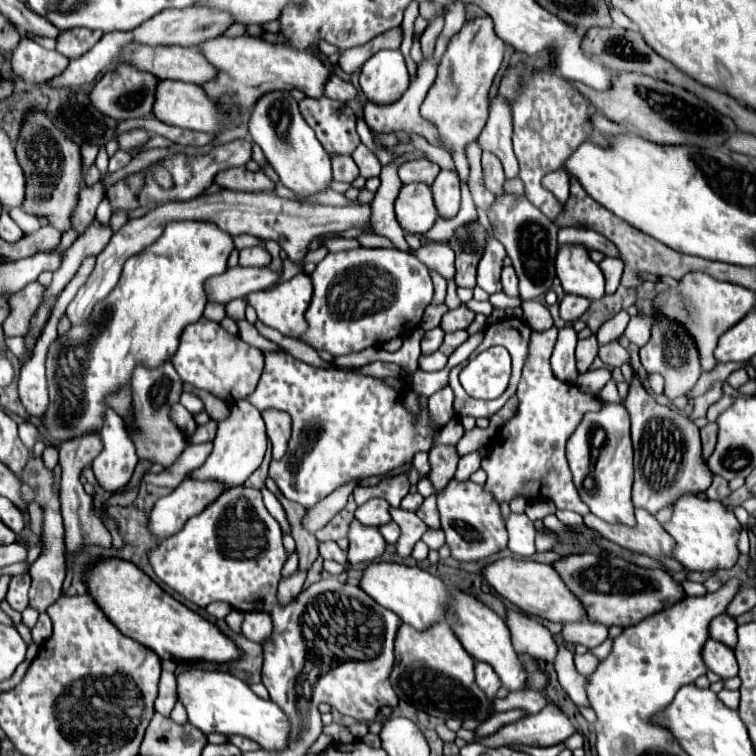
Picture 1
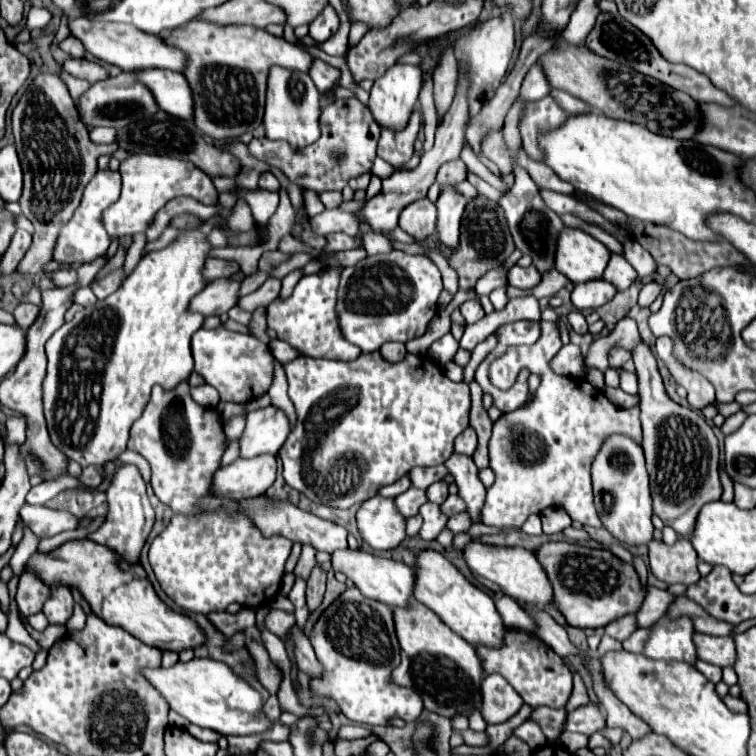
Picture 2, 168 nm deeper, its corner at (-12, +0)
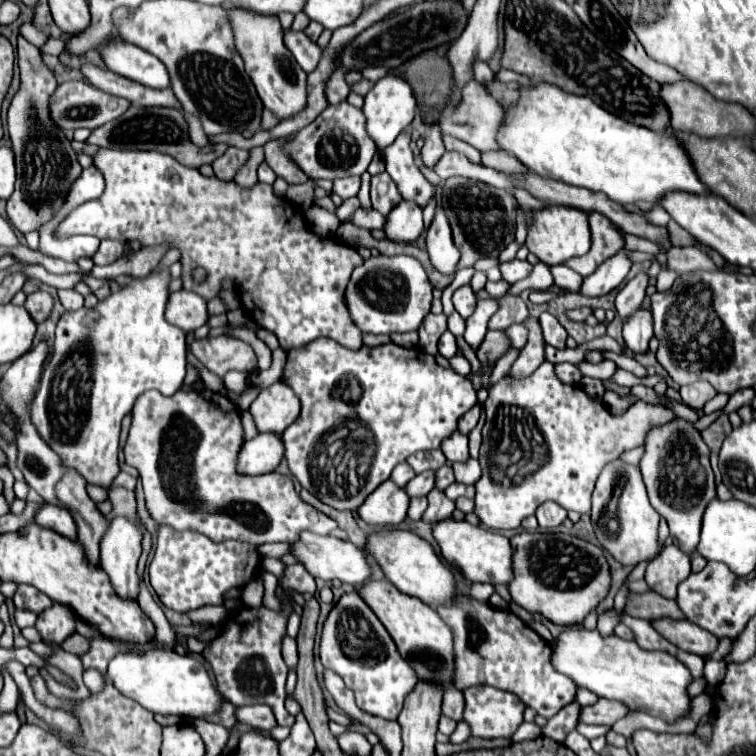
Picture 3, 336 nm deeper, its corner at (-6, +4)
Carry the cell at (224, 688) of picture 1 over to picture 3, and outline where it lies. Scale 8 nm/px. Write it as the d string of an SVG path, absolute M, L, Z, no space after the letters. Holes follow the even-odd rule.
M144 648L142 654L118 654L108 664L108 676L124 696L154 714L206 718L220 714L224 704L224 696L214 686L206 664L188 654L180 656L174 650Z

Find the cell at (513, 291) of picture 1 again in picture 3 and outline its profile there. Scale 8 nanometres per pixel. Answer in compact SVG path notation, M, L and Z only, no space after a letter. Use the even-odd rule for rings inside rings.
M510 260L510 262L504 262L500 264L500 272L502 272L502 278L512 284L512 282L518 282L518 280L524 280L530 272L532 272L532 264L528 260Z

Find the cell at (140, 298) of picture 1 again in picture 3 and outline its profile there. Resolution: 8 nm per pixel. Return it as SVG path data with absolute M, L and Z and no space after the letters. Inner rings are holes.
M164 266L164 268L158 268L154 272L150 272L148 276L144 278L132 278L128 284L124 284L120 290L116 292L110 292L108 298L100 300L94 308L78 308L78 310L70 310L70 312L64 312L58 320L58 326L56 326L56 338L54 338L54 346L52 346L52 356L44 368L44 374L42 374L42 380L40 380L40 388L36 392L36 398L34 398L34 426L38 428L38 434L46 440L46 444L50 444L50 448L62 458L62 462L74 470L78 470L86 482L90 484L96 484L96 486L104 486L104 488L110 488L112 480L116 478L116 474L120 472L118 468L118 438L120 438L120 422L122 418L130 412L130 408L134 406L134 400L146 392L146 390L160 390L162 394L174 394L182 382L184 382L184 376L186 376L186 332L182 332L178 326L172 326L166 318L164 318L164 310L166 310L166 304L168 304L168 296L170 296L170 268Z

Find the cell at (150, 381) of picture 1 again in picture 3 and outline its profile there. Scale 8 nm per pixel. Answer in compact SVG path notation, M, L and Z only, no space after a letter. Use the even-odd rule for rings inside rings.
M148 390L132 408L126 464L140 472L150 516L176 530L188 528L212 540L242 540L260 546L266 542L294 544L304 530L328 536L338 528L332 518L300 500L288 476L278 472L240 476L236 472L240 446L240 414L226 396L212 390L178 390L172 396Z

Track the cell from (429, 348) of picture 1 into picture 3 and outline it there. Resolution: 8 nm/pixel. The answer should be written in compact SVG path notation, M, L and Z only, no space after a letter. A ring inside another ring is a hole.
M448 330L440 336L440 342L438 342L438 352L440 352L444 358L452 358L452 356L458 352L456 338L454 338Z

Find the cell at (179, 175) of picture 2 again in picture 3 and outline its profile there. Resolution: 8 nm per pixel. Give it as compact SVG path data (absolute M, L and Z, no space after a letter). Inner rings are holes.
M100 148L100 152L94 156L94 166L104 174L106 178L106 190L104 194L98 198L98 200L92 200L92 202L86 202L82 206L78 206L74 212L70 212L70 216L58 226L58 236L74 236L74 234L92 234L100 240L104 238L114 238L114 240L124 240L124 242L130 242L130 240L140 240L142 246L158 246L158 244L164 244L168 242L170 248L178 248L182 252L182 280L184 280L184 288L186 290L192 290L192 292L198 292L200 296L206 296L206 300L212 300L218 292L220 292L220 280L222 278L232 278L238 286L238 294L240 294L240 302L242 302L242 310L246 312L248 318L254 318L254 322L258 322L262 328L270 330L276 334L276 338L280 340L280 346L288 352L292 348L302 348L306 346L310 340L316 340L316 338L332 338L336 340L338 344L350 348L350 350L358 350L362 346L362 334L358 332L358 328L354 328L352 320L350 320L350 314L346 312L346 304L344 304L344 288L346 288L346 280L350 278L350 272L362 264L362 258L360 254L356 252L356 248L352 246L344 246L336 240L322 240L318 238L312 230L310 230L310 224L306 222L304 214L290 202L290 200L282 200L278 196L274 196L272 192L272 186L270 184L262 184L258 182L254 188L250 190L244 190L240 186L236 186L236 182L222 182L218 180L216 176L212 178L206 178L202 176L198 170L194 168L186 168L182 164L178 164L178 160L174 160L172 156L166 156L162 152L142 152L142 150L110 150L110 148ZM196 268L202 268L206 272L206 278L202 282L196 282L194 280L194 270Z

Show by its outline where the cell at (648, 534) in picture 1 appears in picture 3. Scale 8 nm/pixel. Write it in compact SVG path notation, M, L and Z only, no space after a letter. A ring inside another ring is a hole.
M676 544L664 546L662 552L648 564L646 582L650 590L674 598L676 586L690 574L690 554Z

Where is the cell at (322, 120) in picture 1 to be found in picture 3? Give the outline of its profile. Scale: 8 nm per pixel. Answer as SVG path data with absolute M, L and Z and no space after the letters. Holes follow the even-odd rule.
M340 102L340 104L328 106L312 124L308 124L300 132L296 132L294 138L284 144L284 152L308 178L312 178L312 180L320 180L320 178L338 180L338 178L346 178L346 176L364 174L368 164L372 162L372 156L376 150L374 150L374 140L366 132L366 118L364 118L362 110L354 108L348 102Z

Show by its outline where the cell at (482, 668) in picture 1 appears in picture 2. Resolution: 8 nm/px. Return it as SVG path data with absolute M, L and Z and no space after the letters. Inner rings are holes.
M490 674L482 682L482 706L480 714L486 720L486 724L502 724L518 714L524 700L520 700L520 694L500 676Z

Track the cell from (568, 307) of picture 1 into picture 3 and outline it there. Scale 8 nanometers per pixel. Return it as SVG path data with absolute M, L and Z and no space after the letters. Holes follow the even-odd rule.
M622 248L618 256L612 256L610 260L606 260L606 264L602 264L602 268L598 268L594 274L586 276L582 280L582 288L578 290L582 296L604 296L610 290L614 290L616 286L620 286L620 282L626 278L632 262L628 260L628 250Z

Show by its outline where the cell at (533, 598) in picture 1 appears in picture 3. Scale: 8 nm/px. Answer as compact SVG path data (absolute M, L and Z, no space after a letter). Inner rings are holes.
M444 520L434 528L434 538L438 546L442 548L444 558L460 568L466 580L470 582L488 582L488 584L510 584L514 580L514 570L512 570L512 546L510 540L502 534L488 532L486 528L472 526L468 522L454 522L454 520Z

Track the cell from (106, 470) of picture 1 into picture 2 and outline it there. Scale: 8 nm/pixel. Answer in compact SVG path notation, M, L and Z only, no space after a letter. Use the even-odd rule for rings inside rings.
M124 464L122 468L116 468L112 486L106 490L106 496L108 496L106 522L102 524L102 528L98 532L90 534L88 538L106 548L112 548L112 552L116 552L122 560L128 560L128 564L138 564L140 552L154 526L154 510L148 502L146 484L144 484L138 468L132 464Z

